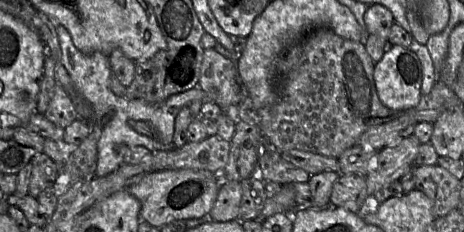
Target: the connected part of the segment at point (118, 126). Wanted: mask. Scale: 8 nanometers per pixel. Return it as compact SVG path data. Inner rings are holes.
M57 25L56 27L62 52L62 64L70 75L76 88L91 103L94 109L95 122L91 123L91 126L99 125L100 127L100 135L97 142L97 167L95 171L96 177L104 177L115 171L120 165L123 164L121 157L117 153L117 146L119 145L127 144L133 146L143 146L150 151L174 148L172 146L173 133L175 129L175 119L179 111L185 106L190 106L193 101L201 100L204 103L206 100L209 100L206 93L199 86L178 94L174 94L160 104L151 104L144 99L128 100L124 96L117 96L110 88L112 71L108 56L102 52L93 52L89 54L81 52L75 47L69 31L62 25ZM129 120L149 122L155 129L156 137L148 137L146 135L139 134L128 124Z

